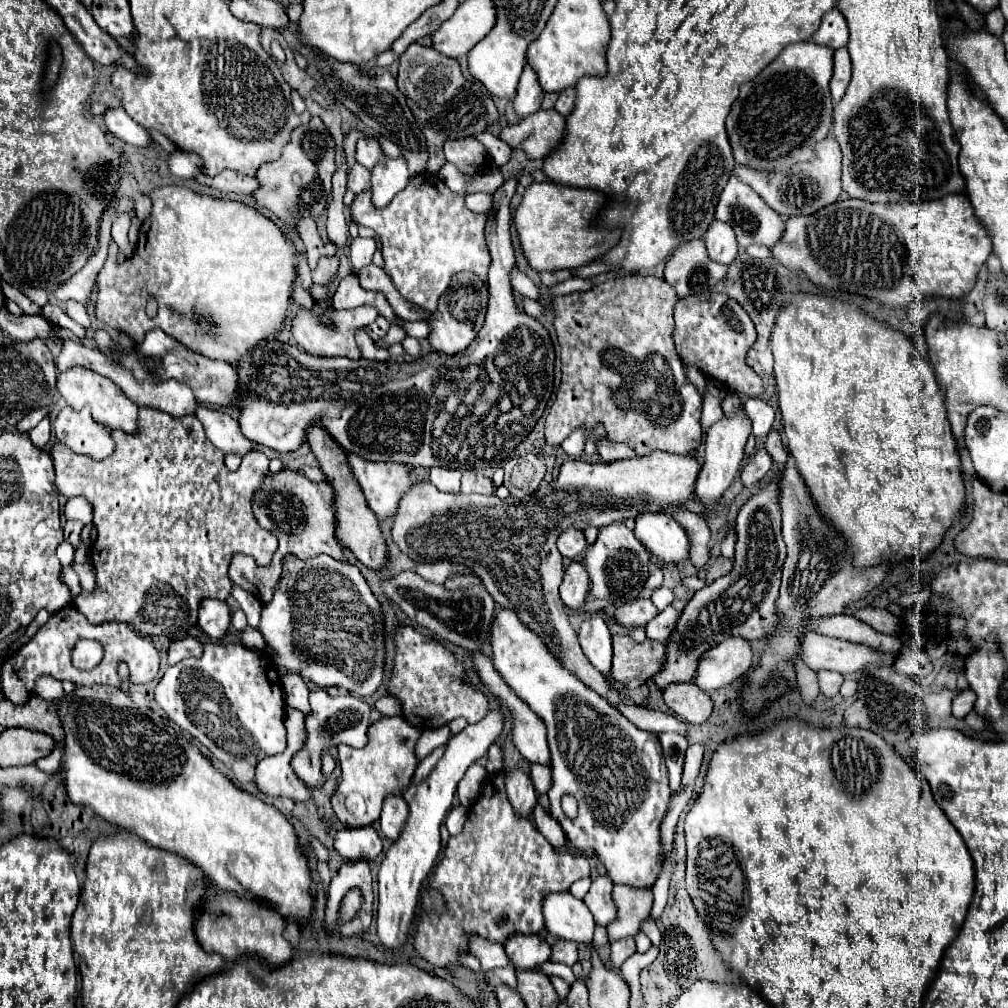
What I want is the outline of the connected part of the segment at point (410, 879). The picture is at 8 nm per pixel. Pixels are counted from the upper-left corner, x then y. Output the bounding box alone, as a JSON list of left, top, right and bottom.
[377,709,505,949]

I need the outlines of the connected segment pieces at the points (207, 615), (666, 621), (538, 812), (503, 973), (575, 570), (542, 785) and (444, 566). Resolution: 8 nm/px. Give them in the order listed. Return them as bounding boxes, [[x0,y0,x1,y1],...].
[[199,599,231,641],[645,605,681,645],[533,803,565,849],[493,965,517,989],[561,561,589,609],[531,765,551,793],[417,561,475,584]]

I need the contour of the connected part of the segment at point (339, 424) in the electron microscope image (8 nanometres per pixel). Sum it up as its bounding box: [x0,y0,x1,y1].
[239,179,555,469]

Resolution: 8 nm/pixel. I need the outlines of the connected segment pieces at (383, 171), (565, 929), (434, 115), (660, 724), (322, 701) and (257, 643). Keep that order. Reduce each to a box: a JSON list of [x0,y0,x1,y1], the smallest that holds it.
[[371,157,409,207],[543,891,595,945],[397,43,499,175],[619,695,687,737],[293,689,371,787],[235,627,265,651]]

